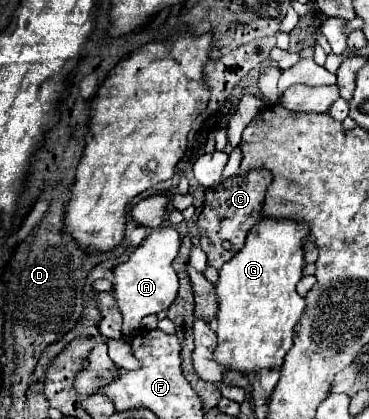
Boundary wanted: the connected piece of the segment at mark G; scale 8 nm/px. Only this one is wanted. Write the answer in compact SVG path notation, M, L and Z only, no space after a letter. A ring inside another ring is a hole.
M262 218L248 232L244 248L220 268L220 280L216 284L218 292L218 348L214 360L230 370L240 370L246 374L258 374L264 368L280 368L286 352L292 348L294 326L302 316L304 298L298 296L296 284L302 278L304 268L304 246L308 242L308 224L300 220L274 220Z

